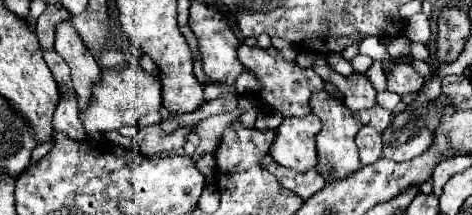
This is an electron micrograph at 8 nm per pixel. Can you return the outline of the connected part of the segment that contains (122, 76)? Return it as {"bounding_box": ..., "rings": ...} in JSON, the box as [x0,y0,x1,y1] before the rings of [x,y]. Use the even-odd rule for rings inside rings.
{"bounding_box":[81,64,161,132],"rings":[[[127,64],[121,68],[103,70],[101,84],[93,86],[93,100],[81,114],[81,122],[87,132],[109,132],[129,124],[137,124],[149,112],[161,110],[161,80],[157,74],[145,72],[139,64]]]}

